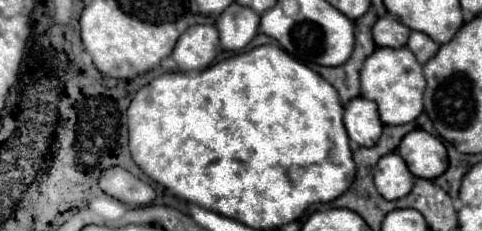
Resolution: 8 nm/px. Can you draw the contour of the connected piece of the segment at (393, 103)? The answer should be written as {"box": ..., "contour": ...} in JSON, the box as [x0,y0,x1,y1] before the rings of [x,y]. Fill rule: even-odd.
{"box":[361,47,425,125],"contour":[[[377,47],[373,55],[365,59],[361,69],[361,97],[377,103],[379,117],[385,125],[403,125],[417,119],[423,111],[423,91],[425,77],[421,71],[421,63],[407,47]]]}

